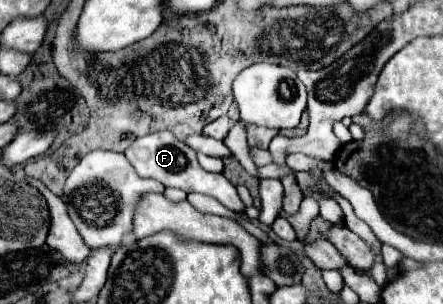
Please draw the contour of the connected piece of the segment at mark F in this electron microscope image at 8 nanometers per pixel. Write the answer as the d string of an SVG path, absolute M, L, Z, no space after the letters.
M156 131L156 133L134 139L124 155L140 177L156 179L164 187L178 187L186 193L202 193L202 195L214 197L216 201L220 201L224 207L232 211L244 211L244 203L240 201L236 187L224 175L204 171L196 159L196 151L188 147L184 141L176 139L170 131Z

